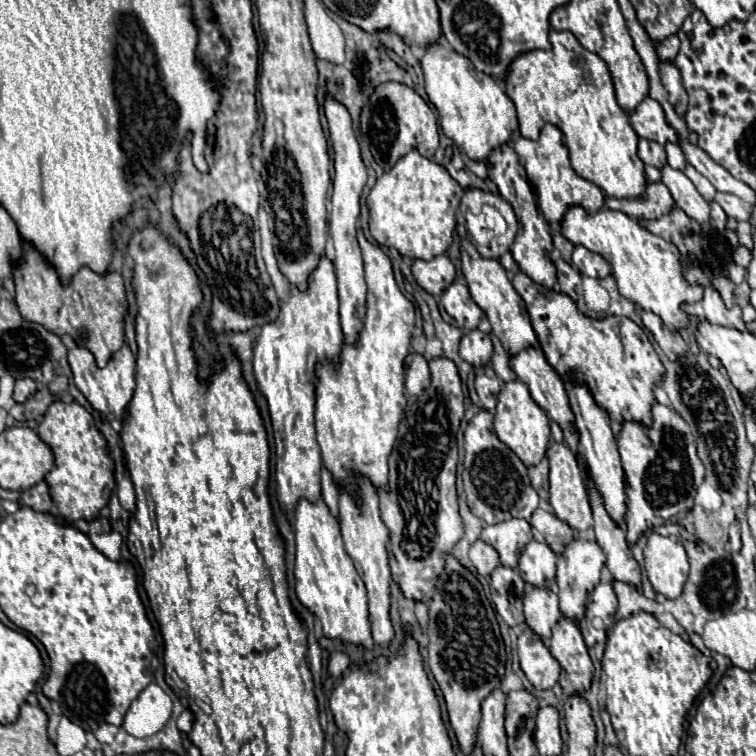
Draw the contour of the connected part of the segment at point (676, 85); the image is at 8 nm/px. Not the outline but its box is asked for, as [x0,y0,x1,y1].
[660,62,688,114]

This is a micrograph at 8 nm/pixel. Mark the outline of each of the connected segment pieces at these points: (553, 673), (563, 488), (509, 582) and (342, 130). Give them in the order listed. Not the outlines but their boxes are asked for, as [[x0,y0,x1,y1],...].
[[518,628,560,690],[546,442,592,530],[490,566,526,626],[324,100,366,344]]

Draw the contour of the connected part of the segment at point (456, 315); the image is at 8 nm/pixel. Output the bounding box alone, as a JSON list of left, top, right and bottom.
[442,282,484,332]

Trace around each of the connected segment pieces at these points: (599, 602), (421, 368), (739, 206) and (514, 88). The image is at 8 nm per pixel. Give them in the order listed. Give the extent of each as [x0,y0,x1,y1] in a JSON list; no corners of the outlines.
[[578,582,618,646],[406,354,430,396],[714,192,752,222],[504,30,646,196]]

